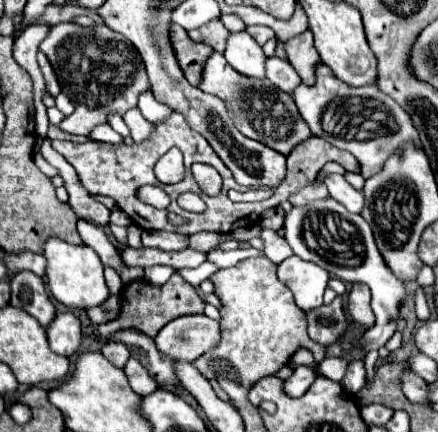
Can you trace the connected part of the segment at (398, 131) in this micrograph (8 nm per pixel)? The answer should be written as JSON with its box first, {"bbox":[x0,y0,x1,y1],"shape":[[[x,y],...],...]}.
{"bbox":[293,63,419,179],"shape":[[[323,63],[317,65],[317,83],[313,87],[297,85],[293,91],[293,101],[311,133],[325,139],[337,149],[349,151],[359,161],[361,175],[365,179],[381,171],[381,163],[403,141],[415,141],[419,145],[413,119],[401,105],[397,105],[389,95],[381,93],[377,85],[351,87],[347,83],[341,83]]]}

